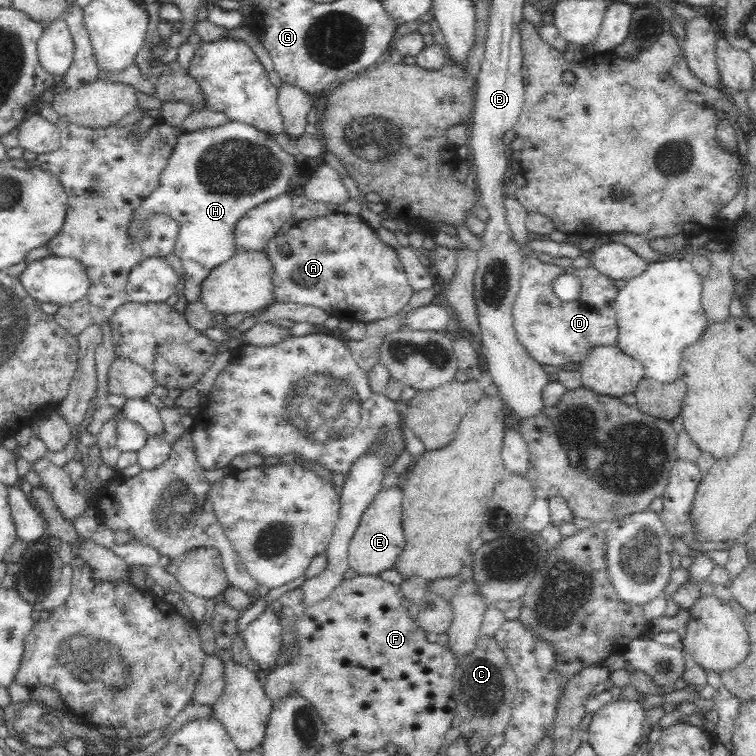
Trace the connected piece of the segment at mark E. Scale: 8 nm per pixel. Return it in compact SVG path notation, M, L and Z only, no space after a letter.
M399 484L384 487L364 512L360 527L354 533L349 545L347 555L349 568L352 568L357 575L376 576L382 571L393 568L394 562L405 544L404 533L400 527L402 501L403 490Z

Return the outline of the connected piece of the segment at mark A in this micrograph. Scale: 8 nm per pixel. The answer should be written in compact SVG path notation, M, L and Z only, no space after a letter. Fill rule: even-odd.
M336 210L318 218L301 219L286 230L280 229L266 241L261 250L272 265L271 291L275 302L316 306L339 319L355 319L367 323L394 316L406 309L406 304L410 303L410 298L415 293L395 247L383 242L360 214L353 215ZM284 242L291 246L291 253L285 257L276 252L276 247Z

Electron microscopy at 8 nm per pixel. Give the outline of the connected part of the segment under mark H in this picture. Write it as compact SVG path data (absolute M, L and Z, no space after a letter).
M230 121L216 128L204 128L195 132L185 132L176 141L170 154L168 165L160 174L160 184L154 188L148 198L131 212L126 232L131 242L144 242L148 220L152 214L168 214L180 223L175 255L184 267L183 295L188 301L197 301L199 284L213 268L230 260L240 252L236 245L236 224L252 208L276 198L290 190L290 178L294 175L294 156L286 153L274 137L260 132L242 122Z

